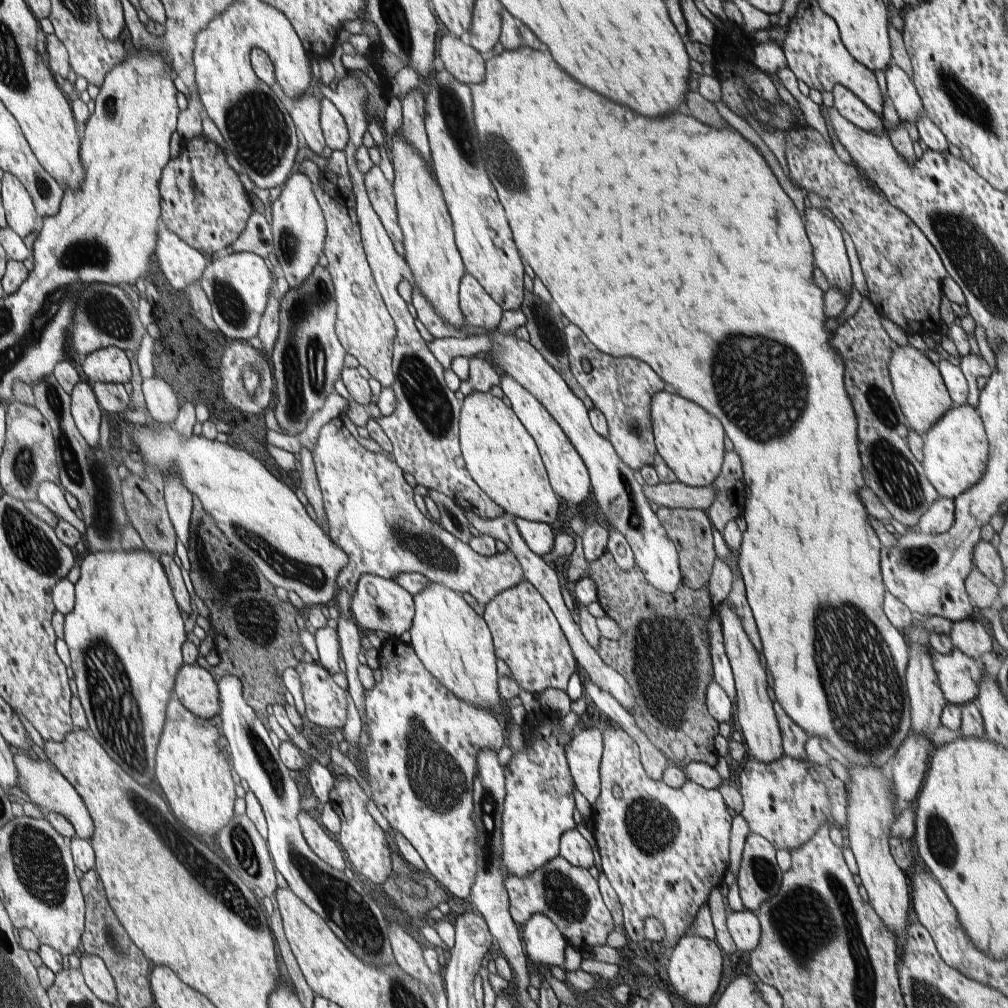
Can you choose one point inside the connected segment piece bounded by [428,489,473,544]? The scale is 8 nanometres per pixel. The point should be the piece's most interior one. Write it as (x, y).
(452, 518)

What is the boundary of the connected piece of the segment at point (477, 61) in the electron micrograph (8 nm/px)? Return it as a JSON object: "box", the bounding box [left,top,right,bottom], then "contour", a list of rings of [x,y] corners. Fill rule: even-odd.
{"box":[440,35,485,85],"contour":[[[444,35],[440,40],[440,58],[445,69],[467,85],[480,84],[485,81],[485,61],[467,39]]]}

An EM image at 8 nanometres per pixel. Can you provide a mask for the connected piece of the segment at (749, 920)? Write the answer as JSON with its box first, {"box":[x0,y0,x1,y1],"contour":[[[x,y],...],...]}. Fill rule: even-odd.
{"box":[727,908,761,952],"contour":[[[744,908],[727,915],[727,927],[736,943],[744,952],[752,952],[761,940],[761,922],[756,914]]]}

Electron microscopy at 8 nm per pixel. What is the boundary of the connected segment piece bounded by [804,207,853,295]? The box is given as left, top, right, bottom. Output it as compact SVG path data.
M806 208L804 219L815 266L826 275L832 287L839 288L845 295L853 282L842 230L822 209Z

